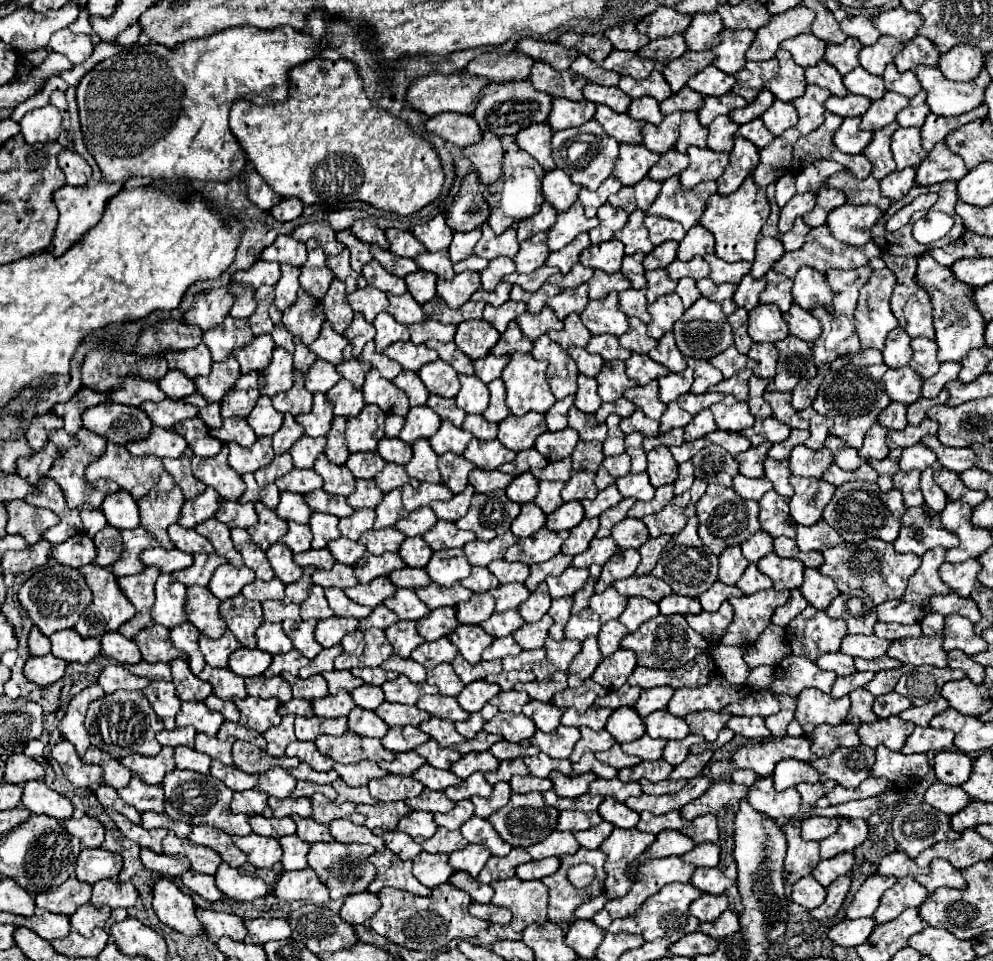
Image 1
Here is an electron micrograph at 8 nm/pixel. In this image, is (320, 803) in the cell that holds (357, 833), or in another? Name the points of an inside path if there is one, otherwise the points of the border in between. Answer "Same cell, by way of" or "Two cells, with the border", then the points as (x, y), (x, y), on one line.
Two cells, with the border (328, 825), (330, 825), (334, 820), (337, 819), (348, 819), (352, 820), (352, 822), (355, 822), (356, 824), (363, 825)

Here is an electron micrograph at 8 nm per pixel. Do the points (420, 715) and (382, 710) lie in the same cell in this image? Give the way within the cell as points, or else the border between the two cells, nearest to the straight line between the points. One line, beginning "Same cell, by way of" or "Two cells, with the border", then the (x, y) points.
Same cell, by way of (400, 715)

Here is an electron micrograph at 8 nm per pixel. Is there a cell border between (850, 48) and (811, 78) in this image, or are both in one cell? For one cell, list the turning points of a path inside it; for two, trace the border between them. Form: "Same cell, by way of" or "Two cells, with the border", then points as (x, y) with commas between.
Two cells, with the border (824, 59), (826, 62), (828, 62), (828, 64), (831, 64), (834, 68), (836, 68), (836, 70), (838, 70), (838, 72), (843, 77)

